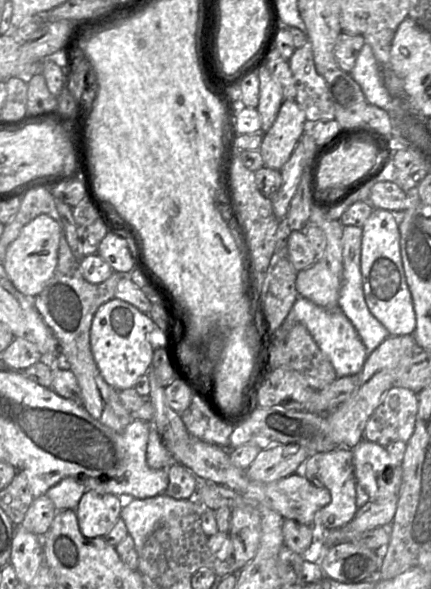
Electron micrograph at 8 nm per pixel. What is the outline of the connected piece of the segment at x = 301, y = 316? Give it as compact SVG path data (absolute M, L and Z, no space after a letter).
M298 297L288 316L275 331L275 342L284 342L296 324L302 324L307 328L320 350L333 365L338 378L360 373L370 353L367 352L353 324L338 306L322 307L303 297Z

